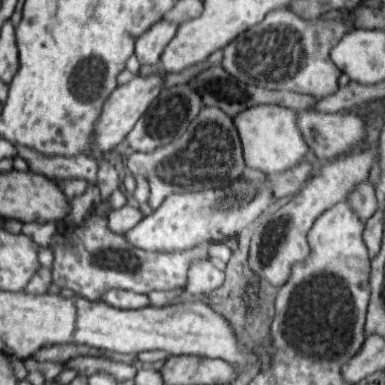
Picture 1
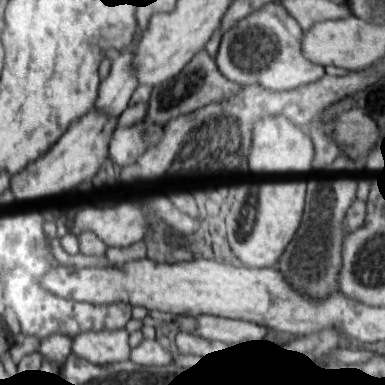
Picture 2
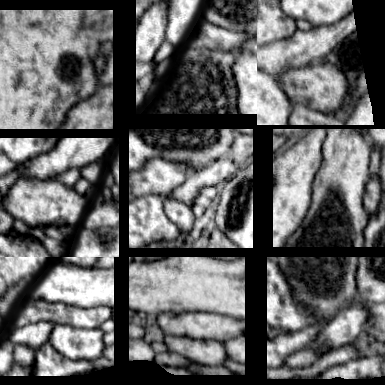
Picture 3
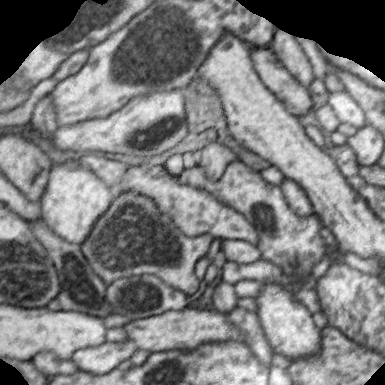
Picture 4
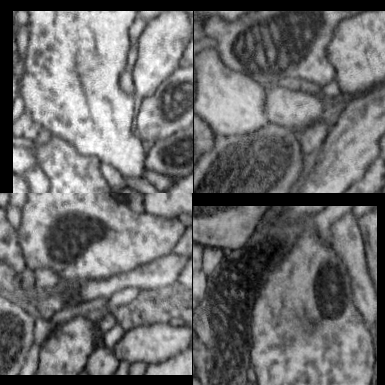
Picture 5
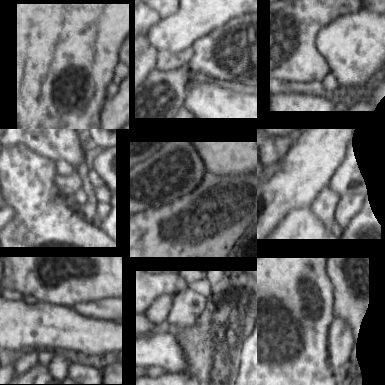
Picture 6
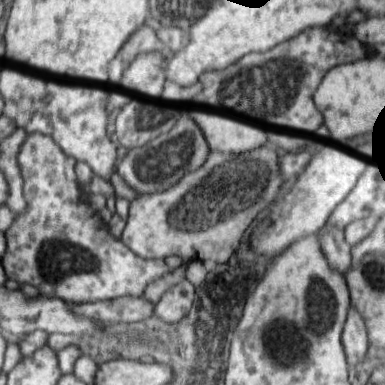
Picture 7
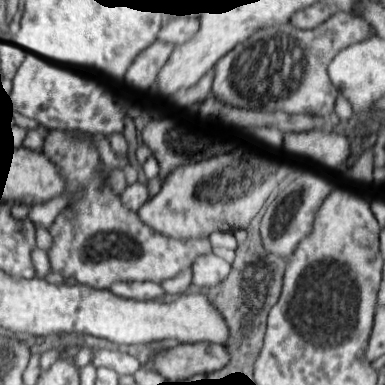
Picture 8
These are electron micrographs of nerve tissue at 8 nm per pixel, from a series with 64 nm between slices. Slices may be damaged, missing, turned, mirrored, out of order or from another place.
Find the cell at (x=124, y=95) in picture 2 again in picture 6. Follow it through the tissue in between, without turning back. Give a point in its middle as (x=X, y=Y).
(x=141, y=18)

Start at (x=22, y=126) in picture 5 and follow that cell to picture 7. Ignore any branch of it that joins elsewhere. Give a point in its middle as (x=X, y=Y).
(x=0, y=131)

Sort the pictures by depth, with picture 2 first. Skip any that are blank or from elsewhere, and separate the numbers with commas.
2, 3, 4, 1, 8, 6, 7, 5

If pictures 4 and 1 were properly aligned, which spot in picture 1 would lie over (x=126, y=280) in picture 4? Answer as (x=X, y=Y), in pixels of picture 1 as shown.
(x=185, y=121)

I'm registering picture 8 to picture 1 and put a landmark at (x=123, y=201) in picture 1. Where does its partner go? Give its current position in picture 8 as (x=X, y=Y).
(x=131, y=177)

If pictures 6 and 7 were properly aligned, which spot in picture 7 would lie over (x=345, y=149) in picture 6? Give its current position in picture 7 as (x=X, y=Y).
(x=358, y=173)

